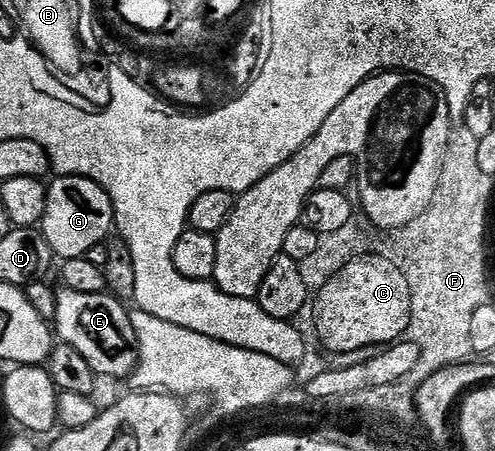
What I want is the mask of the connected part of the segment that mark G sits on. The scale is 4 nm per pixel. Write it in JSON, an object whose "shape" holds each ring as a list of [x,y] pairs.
{"shape":[[[57,176],[54,184],[48,185],[49,193],[47,194],[47,210],[43,210],[43,218],[40,222],[41,233],[47,238],[51,246],[54,257],[58,261],[88,256],[91,246],[99,246],[110,239],[109,231],[114,231],[113,207],[111,198],[103,186],[96,184],[91,178],[82,176]]]}

